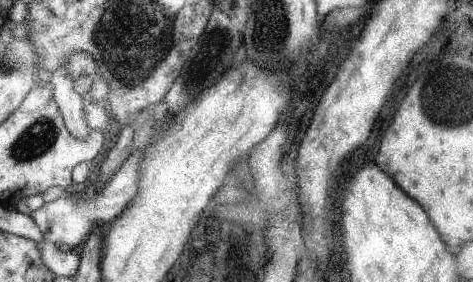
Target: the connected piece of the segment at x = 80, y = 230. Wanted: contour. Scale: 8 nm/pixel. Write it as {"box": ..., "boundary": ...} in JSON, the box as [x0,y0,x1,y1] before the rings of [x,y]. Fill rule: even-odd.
{"box":[30,148,146,249],"boundary":[[[144,148],[136,149],[128,156],[125,163],[117,171],[106,187],[101,190],[85,190],[80,193],[62,195],[59,199],[52,202],[44,202],[44,205],[30,214],[30,219],[36,222],[40,231],[44,233],[46,242],[57,245],[63,249],[80,249],[90,235],[90,231],[99,225],[108,225],[114,221],[120,213],[124,213],[134,195],[138,193],[138,165],[140,157],[146,151]]]}

